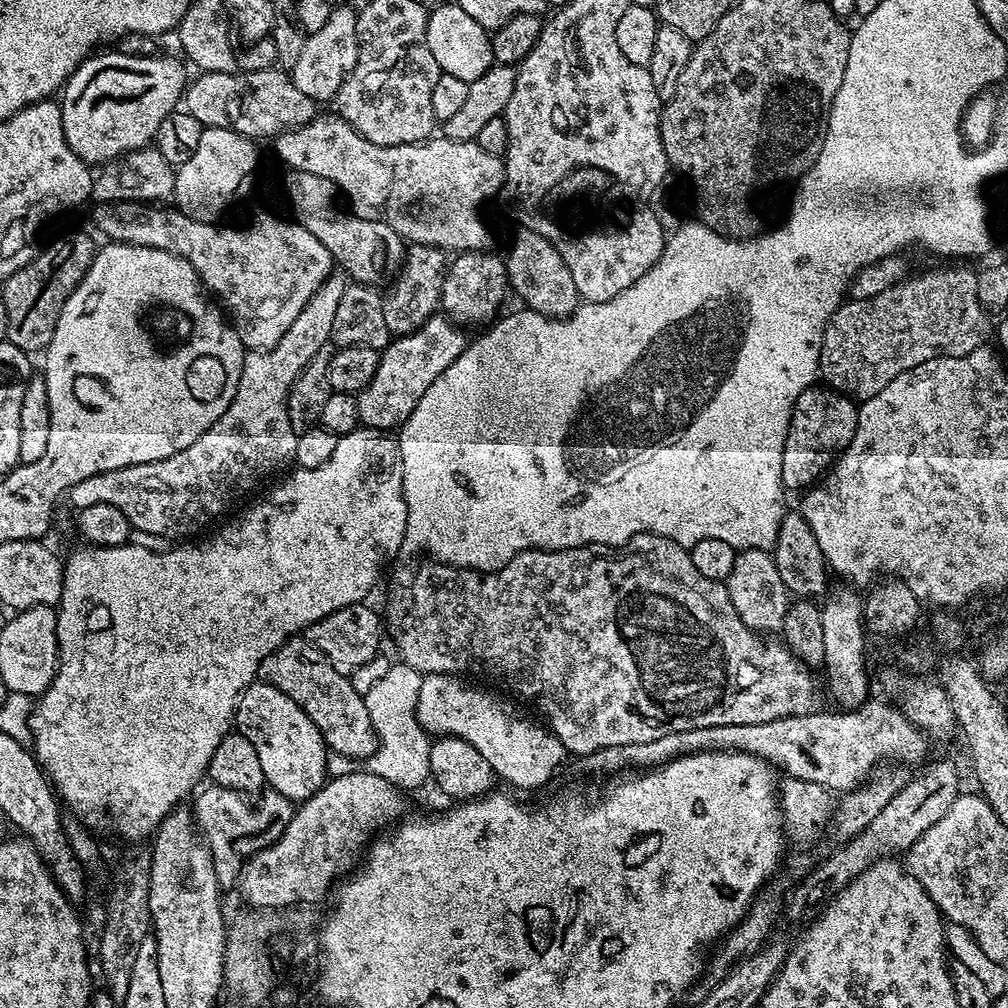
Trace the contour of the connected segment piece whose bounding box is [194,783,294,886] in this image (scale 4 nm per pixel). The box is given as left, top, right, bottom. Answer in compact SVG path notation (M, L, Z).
M209 783L207 787L195 797L196 826L204 843L208 845L209 852L212 853L216 877L221 885L235 885L248 859L255 852L262 851L266 846L278 842L278 838L282 838L286 826L290 826L294 804L282 794L271 790L257 795L256 804L251 804L248 801L251 799L243 792L226 790L214 783Z

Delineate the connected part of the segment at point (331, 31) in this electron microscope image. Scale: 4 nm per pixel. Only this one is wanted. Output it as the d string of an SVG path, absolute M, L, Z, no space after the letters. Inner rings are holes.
M342 2L330 14L330 22L322 25L322 30L307 33L302 55L298 58L298 66L290 69L294 86L302 90L314 101L335 101L342 82L354 70L358 58L358 34L356 33L357 9L351 8L348 2Z

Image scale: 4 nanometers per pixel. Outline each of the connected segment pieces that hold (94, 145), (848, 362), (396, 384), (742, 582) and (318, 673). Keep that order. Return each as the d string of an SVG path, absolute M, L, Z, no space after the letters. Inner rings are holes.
M118 50L103 52L89 56L74 69L58 100L66 142L89 166L104 166L119 160L127 152L149 147L155 141L158 126L162 126L171 112L177 111L186 87L183 59L175 60L163 54L131 56Z
M936 268L933 272L924 272L921 276L916 274L909 275L896 286L890 286L890 290L882 290L882 294L874 294L865 300L849 299L847 302L841 303L836 309L824 331L824 337L820 343L820 374L819 379L823 381L829 389L835 390L844 396L851 397L856 402L868 400L874 394L878 394L878 390L882 390L882 386L886 386L890 382L894 382L894 378L898 378L898 374L902 374L906 370L910 370L914 366L922 366L922 362L930 362L939 356L965 356L970 354L970 350L975 348L983 348L989 343L990 337L994 332L994 322L990 317L989 309L982 306L982 302L978 302L978 282L976 281L976 272L968 268Z
M437 314L418 326L418 330L389 339L387 348L380 352L380 365L374 378L370 378L368 385L356 396L361 425L381 430L399 429L414 410L414 406L418 406L418 398L426 394L430 382L434 382L434 378L438 378L438 374L442 374L442 370L446 370L446 366L450 366L450 362L454 362L454 358L458 358L458 354L462 354L462 350L468 347L470 340L469 337L464 337L464 332L463 327L453 324L447 316Z
M745 548L737 551L734 566L726 583L730 602L734 602L734 610L738 610L738 618L742 618L742 622L746 622L750 630L761 634L776 634L783 629L790 593L778 574L778 567L771 551L762 548Z
M306 638L287 640L281 648L270 653L262 662L259 679L282 690L286 698L294 698L294 702L306 710L310 722L318 726L325 744L333 753L348 756L355 762L364 762L376 751L377 734L364 697L354 690L351 679L338 674L338 670L326 662L326 654L322 654L322 650L315 648Z

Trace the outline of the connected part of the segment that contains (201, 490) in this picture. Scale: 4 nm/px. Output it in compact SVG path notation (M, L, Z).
M329 275L328 279L322 282L322 286L318 286L306 306L302 306L302 314L294 318L290 330L286 330L286 334L278 338L273 348L252 350L245 355L238 390L230 406L226 406L222 418L218 418L218 422L214 422L214 426L210 426L210 430L206 430L206 434L202 434L198 442L190 442L186 450L178 450L178 454L170 454L170 458L162 458L158 462L126 466L94 474L94 478L82 478L82 482L78 482L66 493L67 499L72 499L73 509L98 506L100 502L106 502L110 506L118 506L118 510L126 514L135 531L158 534L170 541L180 542L185 538L199 537L199 532L207 524L215 525L221 519L219 516L239 496L244 496L251 488L258 487L275 468L282 467L287 460L291 461L296 454L298 434L290 426L288 395L306 362L310 362L310 358L314 358L314 354L318 354L318 350L322 350L322 346L332 339L334 314L338 311L338 302L342 302L346 287L345 277L336 275Z

